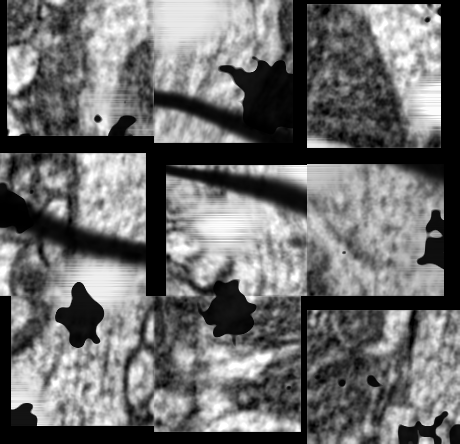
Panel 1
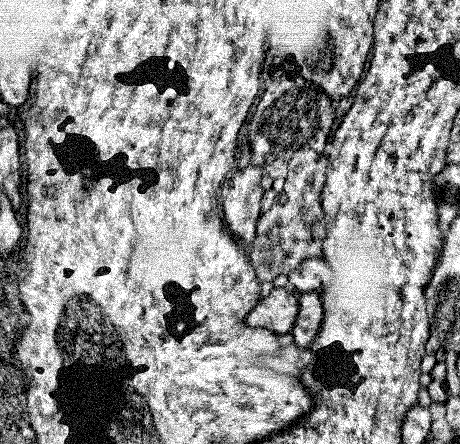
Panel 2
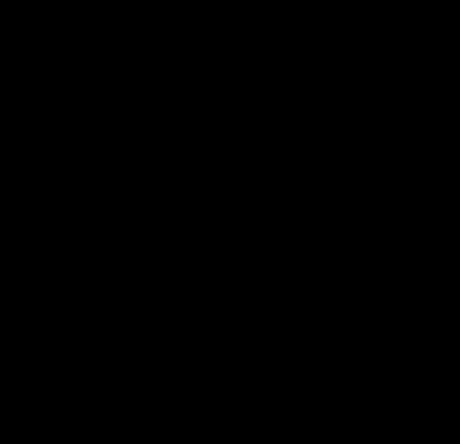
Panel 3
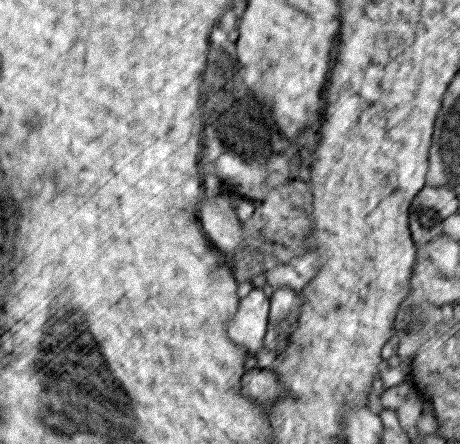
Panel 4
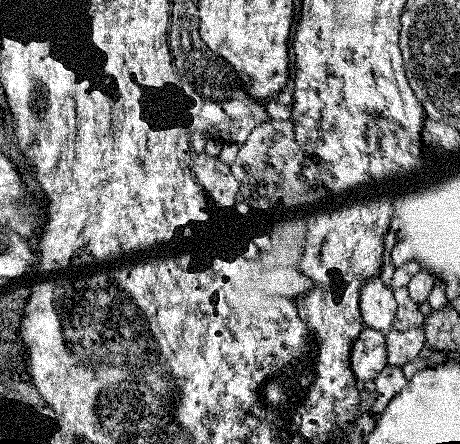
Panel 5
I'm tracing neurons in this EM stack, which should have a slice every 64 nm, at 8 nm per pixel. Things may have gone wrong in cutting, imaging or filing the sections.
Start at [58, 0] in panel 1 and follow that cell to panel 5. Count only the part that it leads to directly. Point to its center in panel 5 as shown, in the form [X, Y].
[4, 253]

